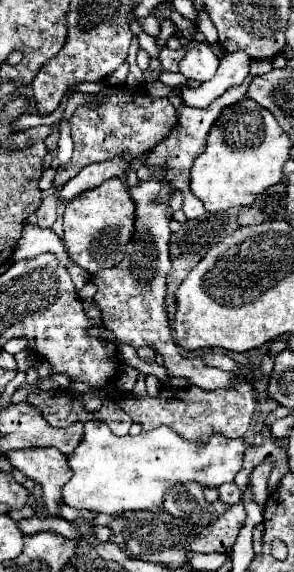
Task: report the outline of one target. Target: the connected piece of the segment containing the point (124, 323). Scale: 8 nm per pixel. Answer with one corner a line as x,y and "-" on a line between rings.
140,182
138,188
130,188
130,194
136,202
136,232
128,244
126,258
116,268
100,270
92,276
98,286
94,302
102,312
104,328
108,328
122,344
130,344
134,348
150,346
158,350
164,358
164,368
172,378
188,378
194,386
206,392
232,388
232,372
210,368
198,358
184,358
172,338
168,314
164,310
166,276
172,266
168,254
168,224
172,220
168,214
168,194
172,194
172,190
168,190
168,186
160,186
160,182

